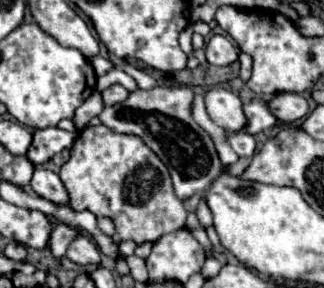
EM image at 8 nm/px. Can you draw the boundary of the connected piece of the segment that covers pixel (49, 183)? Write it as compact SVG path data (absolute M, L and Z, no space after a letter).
M36 167L34 175L32 175L32 181L30 181L30 187L40 197L44 197L44 199L48 199L52 203L60 203L60 205L68 203L68 191L66 191L64 183L60 181L58 173L54 173L50 169Z

